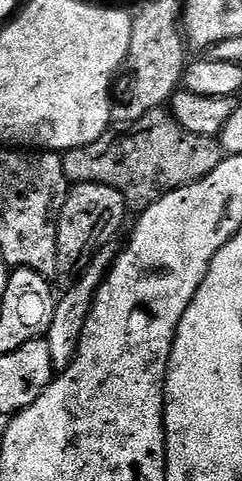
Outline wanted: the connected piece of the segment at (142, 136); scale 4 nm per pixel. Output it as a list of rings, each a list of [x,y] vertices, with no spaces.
[[[162,108],[147,112],[147,116],[122,125],[120,128],[106,130],[103,136],[99,136],[99,140],[95,140],[91,144],[64,151],[63,168],[70,183],[90,182],[91,184],[103,184],[107,188],[115,188],[115,192],[119,192],[123,196],[126,207],[130,211],[140,212],[151,204],[155,204],[163,196],[167,196],[187,184],[195,184],[199,180],[203,180],[208,174],[219,168],[222,159],[223,151],[220,141],[187,132],[173,119],[173,115],[169,113],[168,109]]]

